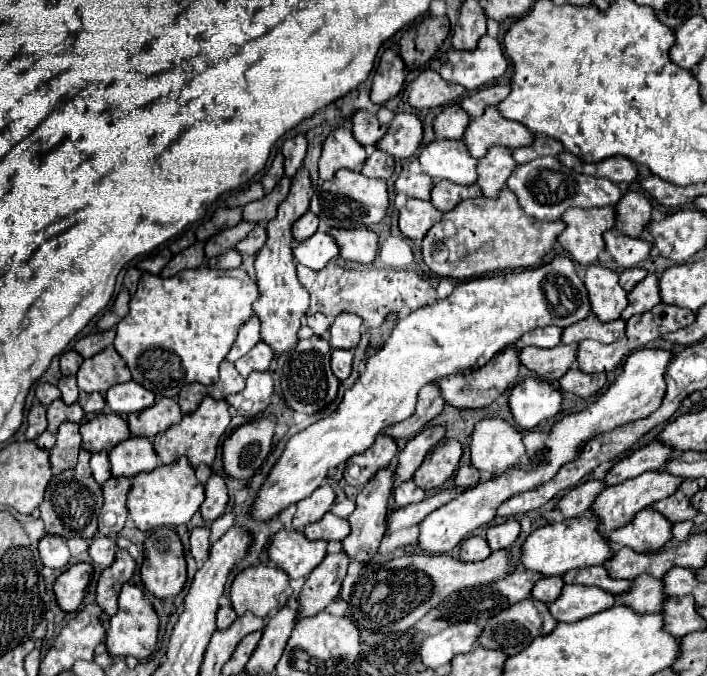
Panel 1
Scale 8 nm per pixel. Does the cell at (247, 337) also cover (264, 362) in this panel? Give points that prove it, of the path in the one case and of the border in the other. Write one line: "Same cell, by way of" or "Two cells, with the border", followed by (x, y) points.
Two cells, with the border (234, 363), (236, 362), (236, 360), (242, 358), (242, 356), (245, 356), (251, 349), (254, 349), (255, 345), (261, 339)

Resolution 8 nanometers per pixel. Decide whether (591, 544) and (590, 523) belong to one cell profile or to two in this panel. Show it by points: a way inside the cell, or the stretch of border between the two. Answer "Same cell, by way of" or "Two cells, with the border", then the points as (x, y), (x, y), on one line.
Same cell, by way of (589, 534)

